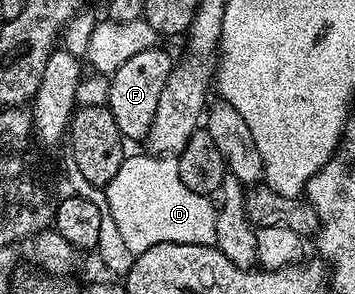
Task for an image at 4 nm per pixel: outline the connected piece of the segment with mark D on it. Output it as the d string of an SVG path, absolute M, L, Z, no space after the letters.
M149 153L125 156L104 192L126 247L135 255L166 242L215 244L217 208L209 196L198 195L186 187L175 156Z

